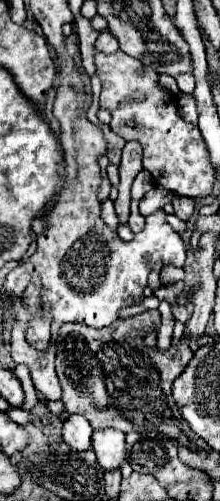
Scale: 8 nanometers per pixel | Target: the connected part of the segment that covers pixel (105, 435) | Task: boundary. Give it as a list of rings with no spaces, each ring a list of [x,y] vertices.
[[[102,428],[92,432],[92,444],[94,452],[98,456],[98,462],[104,470],[116,470],[122,466],[126,448],[124,448],[124,432],[114,428]]]

